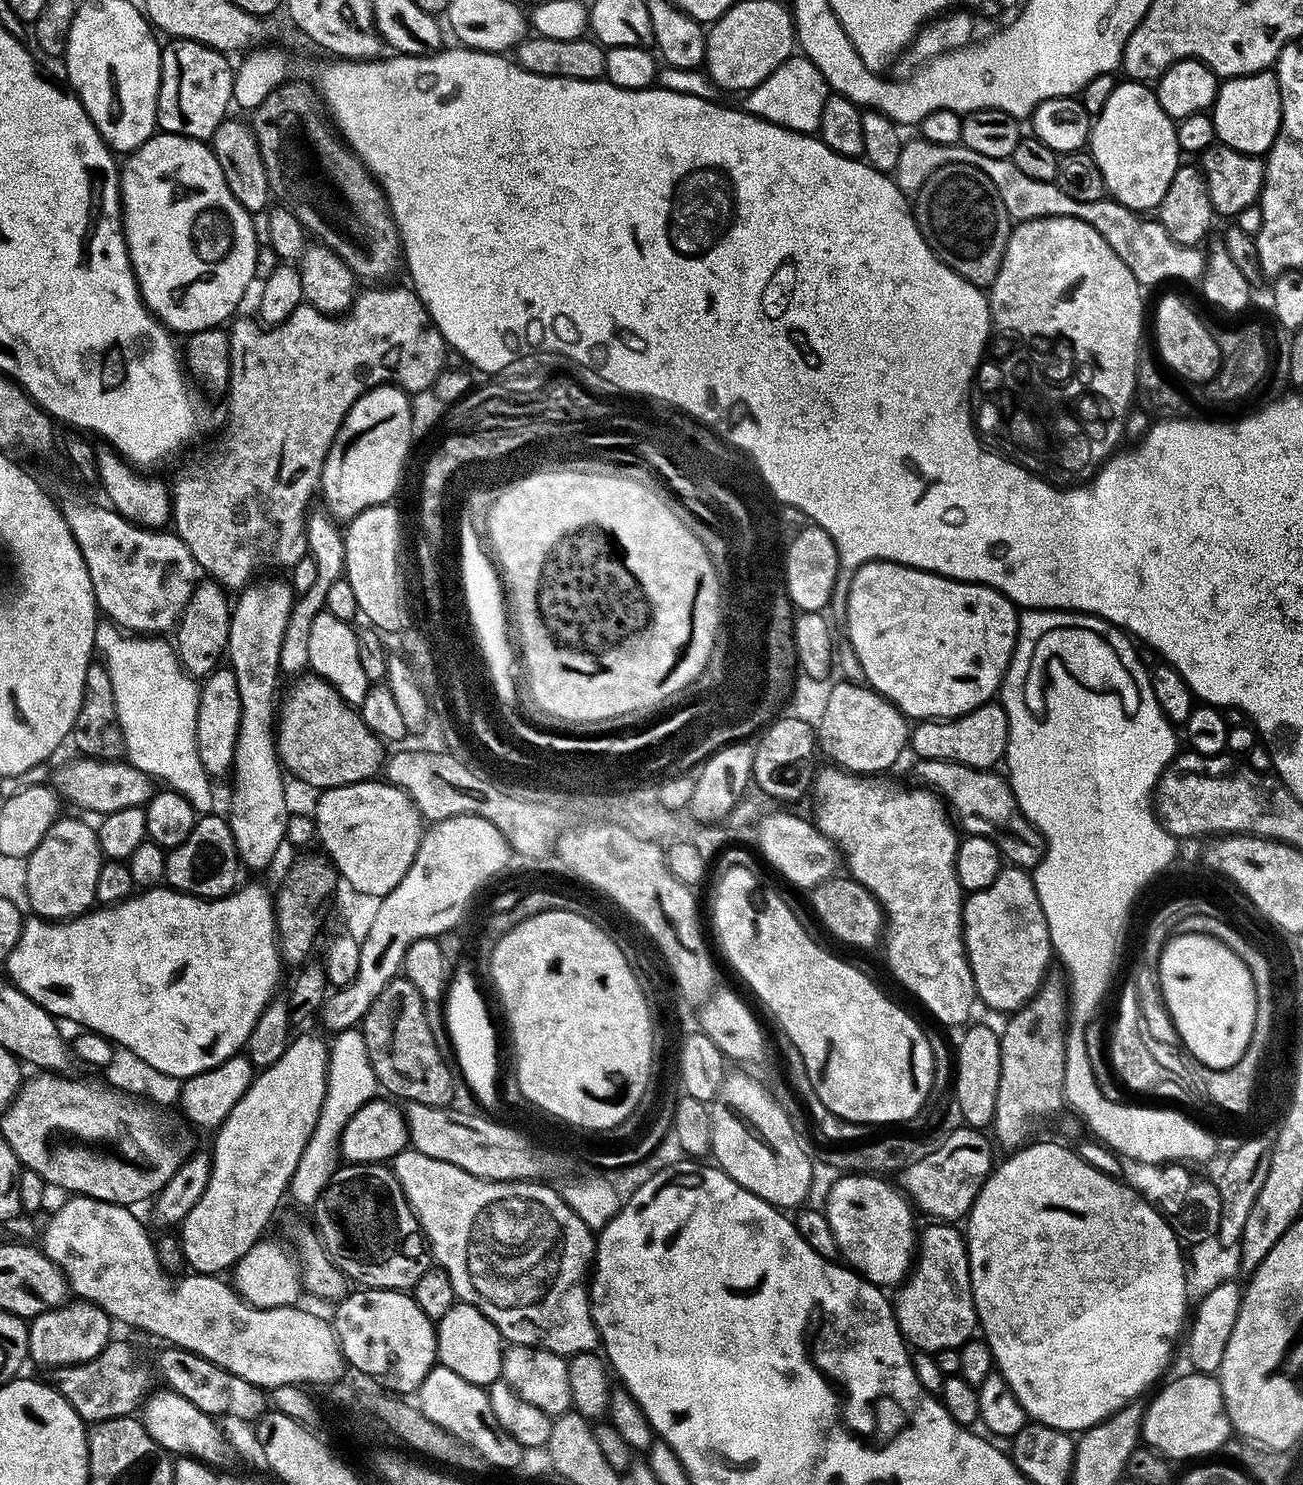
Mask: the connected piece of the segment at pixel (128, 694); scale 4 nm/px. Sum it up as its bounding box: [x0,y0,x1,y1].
[96,622,216,815]

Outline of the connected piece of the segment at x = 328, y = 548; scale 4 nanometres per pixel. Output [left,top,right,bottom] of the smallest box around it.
[280,511,345,678]

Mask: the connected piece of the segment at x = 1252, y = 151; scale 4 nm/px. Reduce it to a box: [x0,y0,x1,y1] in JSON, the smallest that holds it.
[1210,70,1284,157]

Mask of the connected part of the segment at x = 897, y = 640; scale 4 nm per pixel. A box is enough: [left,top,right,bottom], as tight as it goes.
[846,562,1021,722]

